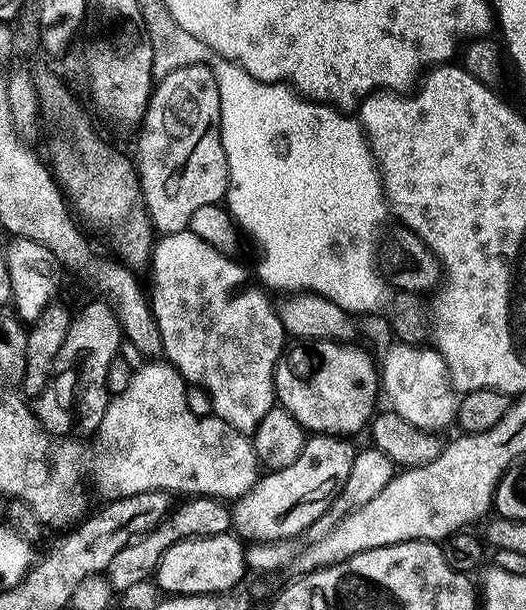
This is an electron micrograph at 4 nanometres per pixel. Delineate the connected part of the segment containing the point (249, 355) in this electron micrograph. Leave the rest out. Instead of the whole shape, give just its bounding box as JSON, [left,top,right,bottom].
[151,230,287,434]

